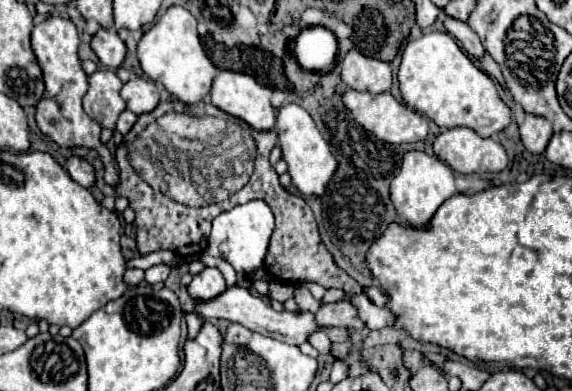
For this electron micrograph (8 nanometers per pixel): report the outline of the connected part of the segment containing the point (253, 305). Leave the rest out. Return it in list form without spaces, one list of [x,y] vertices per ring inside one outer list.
[[[229,287],[225,293],[221,293],[219,297],[211,299],[211,301],[199,301],[197,303],[197,311],[203,317],[217,317],[217,319],[227,319],[239,325],[245,325],[251,331],[257,331],[265,337],[273,337],[291,345],[301,345],[309,339],[311,333],[319,331],[321,325],[315,321],[313,313],[293,313],[293,311],[275,311],[271,305],[267,305],[261,297],[253,297],[249,289],[241,289],[241,287]]]

